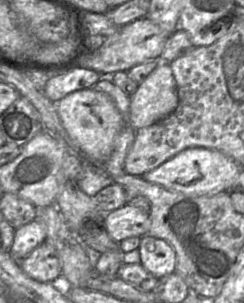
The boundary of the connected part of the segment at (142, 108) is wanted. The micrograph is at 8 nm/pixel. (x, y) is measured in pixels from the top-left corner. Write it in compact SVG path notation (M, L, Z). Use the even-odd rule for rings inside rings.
M160 59L160 64L139 84L130 97L130 123L135 130L148 127L175 111L178 106L177 85L170 64Z

